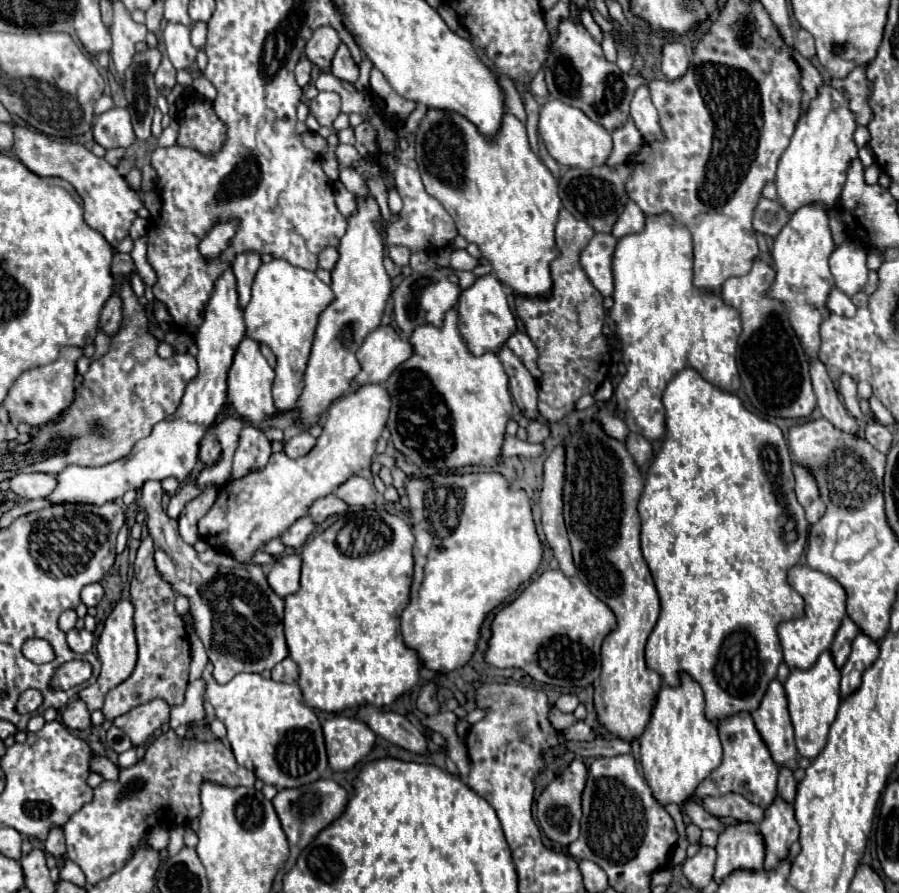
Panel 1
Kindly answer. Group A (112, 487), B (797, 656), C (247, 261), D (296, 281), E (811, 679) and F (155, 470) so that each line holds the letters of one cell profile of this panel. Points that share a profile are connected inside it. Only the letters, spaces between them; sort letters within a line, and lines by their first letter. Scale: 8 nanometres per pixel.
A F
B
C
D
E

